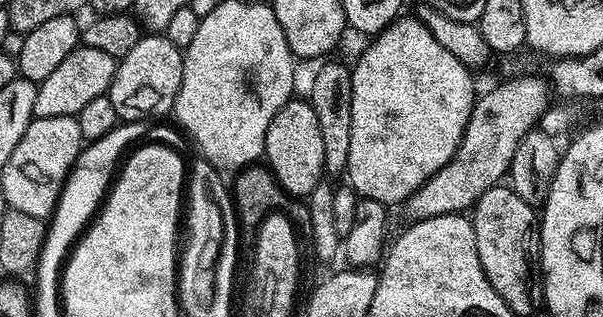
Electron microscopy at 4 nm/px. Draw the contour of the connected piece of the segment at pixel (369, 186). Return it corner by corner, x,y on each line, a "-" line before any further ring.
397,18
375,36
356,67
351,68
352,128
346,179
359,198
382,201
386,205
403,204
454,157
478,98
478,90
472,84
473,72
464,67
454,53
442,49
442,45
430,37
430,29
426,29
419,19
404,18

